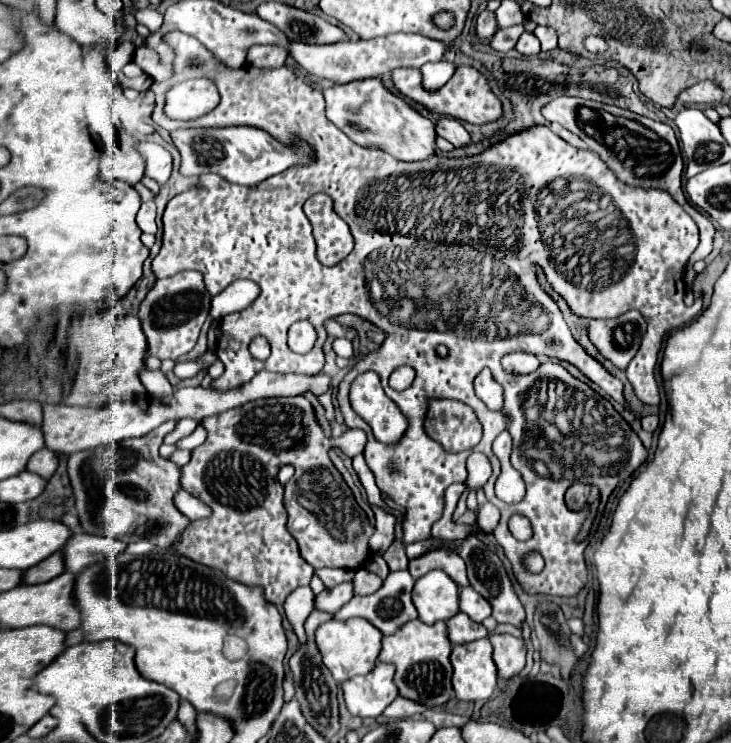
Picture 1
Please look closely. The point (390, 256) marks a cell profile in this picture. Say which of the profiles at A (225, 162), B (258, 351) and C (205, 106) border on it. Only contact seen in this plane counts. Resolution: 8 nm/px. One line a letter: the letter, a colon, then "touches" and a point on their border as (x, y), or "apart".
A: touches (242, 125)
B: touches (269, 347)
C: touches (200, 115)

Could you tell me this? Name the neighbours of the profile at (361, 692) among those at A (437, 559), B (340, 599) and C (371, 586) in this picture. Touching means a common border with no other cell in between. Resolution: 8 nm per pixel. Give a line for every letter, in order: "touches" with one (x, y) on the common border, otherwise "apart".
A: apart
B: apart
C: apart

